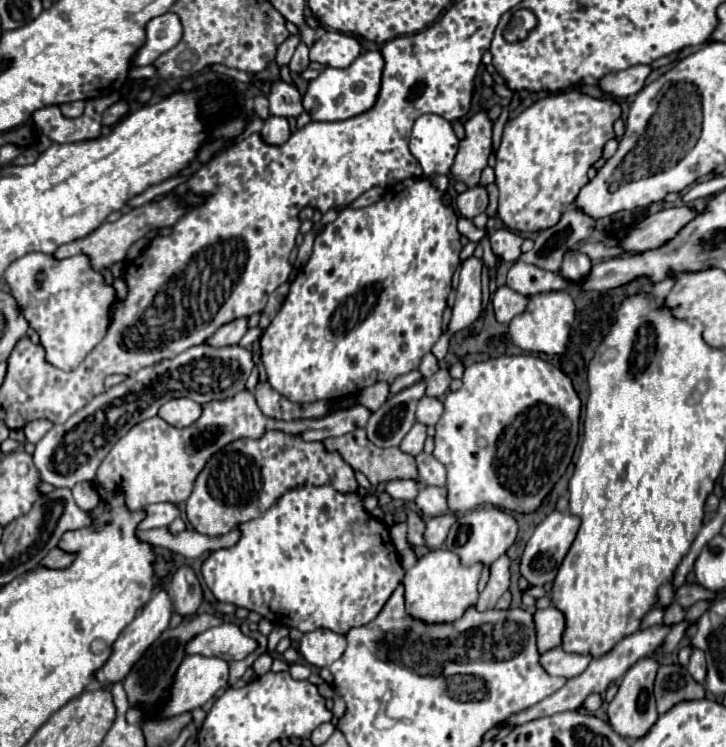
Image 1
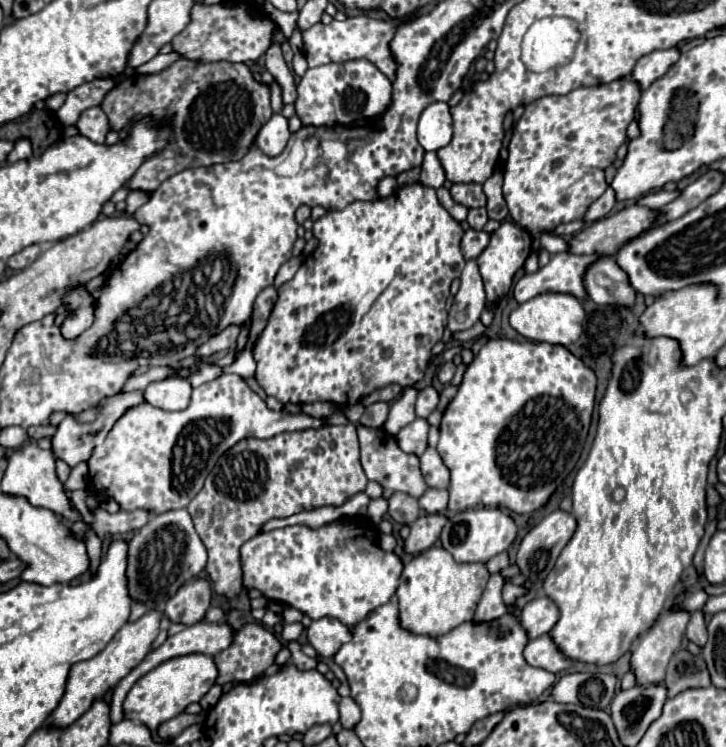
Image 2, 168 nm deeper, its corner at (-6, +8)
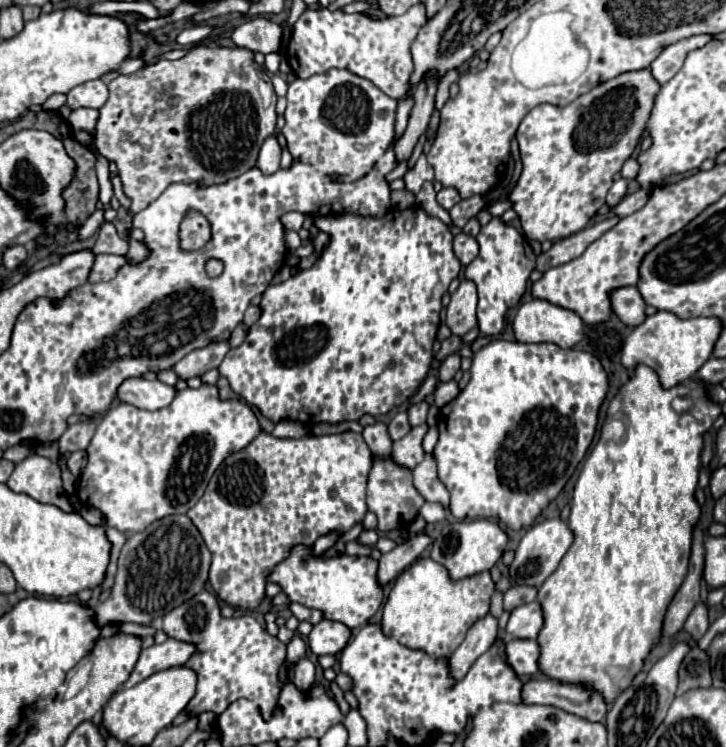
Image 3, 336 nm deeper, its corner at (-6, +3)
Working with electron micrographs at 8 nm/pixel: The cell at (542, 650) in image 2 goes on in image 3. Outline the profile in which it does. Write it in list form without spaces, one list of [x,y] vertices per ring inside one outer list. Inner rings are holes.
[[[509,640],[507,662],[519,676],[533,676],[539,672],[539,644],[535,640]]]

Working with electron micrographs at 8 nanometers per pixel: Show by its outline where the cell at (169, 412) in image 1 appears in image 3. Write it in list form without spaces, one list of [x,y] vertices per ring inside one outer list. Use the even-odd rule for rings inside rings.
[[[129,378],[119,386],[119,400],[133,404],[143,410],[161,410],[167,408],[177,396],[175,386],[167,386],[159,380]]]

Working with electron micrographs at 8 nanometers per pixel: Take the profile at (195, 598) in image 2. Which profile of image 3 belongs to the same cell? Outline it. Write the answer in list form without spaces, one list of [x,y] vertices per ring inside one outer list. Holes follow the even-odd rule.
[[[201,590],[191,600],[163,616],[163,630],[169,634],[169,638],[193,642],[199,648],[199,652],[193,654],[193,658],[189,658],[185,664],[199,676],[197,694],[187,706],[191,716],[199,716],[207,710],[221,714],[225,706],[229,706],[229,702],[237,700],[239,696],[253,696],[265,718],[271,718],[273,710],[277,708],[277,694],[281,690],[277,670],[285,660],[285,644],[267,634],[255,618],[223,618],[219,614],[219,602],[215,594]]]

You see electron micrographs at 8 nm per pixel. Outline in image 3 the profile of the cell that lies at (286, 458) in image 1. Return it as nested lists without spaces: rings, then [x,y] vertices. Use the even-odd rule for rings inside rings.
[[[343,432],[343,434],[333,434],[333,436],[305,436],[299,440],[293,438],[275,438],[273,434],[259,434],[247,448],[227,456],[223,460],[223,464],[215,470],[213,478],[209,480],[209,486],[205,490],[205,494],[201,496],[201,500],[187,512],[187,516],[193,520],[193,524],[197,526],[197,530],[201,532],[207,548],[211,550],[211,570],[209,570],[209,584],[215,590],[217,598],[233,608],[239,610],[255,610],[261,600],[265,598],[265,574],[277,564],[281,562],[281,558],[285,558],[285,554],[289,552],[291,546],[295,544],[305,544],[305,546],[313,546],[313,542],[321,536],[327,534],[331,530],[339,530],[339,532],[347,532],[351,526],[355,526],[357,522],[363,520],[365,512],[367,512],[367,504],[365,504],[365,482],[367,482],[367,474],[369,474],[369,466],[371,466],[371,452],[369,446],[365,444],[365,440],[361,438],[361,434],[357,432]]]

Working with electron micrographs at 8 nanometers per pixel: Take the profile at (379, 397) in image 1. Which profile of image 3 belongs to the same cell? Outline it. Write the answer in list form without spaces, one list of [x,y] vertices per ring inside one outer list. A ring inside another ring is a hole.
[[[383,422],[363,428],[363,438],[373,454],[391,454],[391,436]]]

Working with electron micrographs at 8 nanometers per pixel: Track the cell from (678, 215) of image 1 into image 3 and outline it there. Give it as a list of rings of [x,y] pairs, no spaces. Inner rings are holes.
[[[619,216],[605,218],[605,220],[601,220],[601,222],[591,224],[589,228],[583,228],[583,230],[577,232],[577,234],[571,234],[571,236],[563,238],[563,240],[553,242],[553,248],[551,248],[549,252],[543,252],[543,256],[541,256],[541,260],[543,260],[541,264],[543,264],[543,266],[539,264],[539,268],[541,268],[541,270],[547,270],[547,268],[553,268],[553,266],[571,262],[573,258],[581,256],[591,242],[595,242],[597,238],[601,238],[601,234],[605,234],[607,230],[611,230],[617,222],[619,222]]]

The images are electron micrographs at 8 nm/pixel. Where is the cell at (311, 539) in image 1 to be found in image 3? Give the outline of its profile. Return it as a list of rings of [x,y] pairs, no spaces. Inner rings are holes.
[[[297,544],[289,550],[289,556],[279,562],[269,574],[267,582],[275,582],[287,594],[289,602],[299,602],[307,608],[323,612],[323,618],[357,628],[369,622],[369,618],[383,604],[383,586],[377,580],[379,562],[371,556],[315,556],[311,548]]]

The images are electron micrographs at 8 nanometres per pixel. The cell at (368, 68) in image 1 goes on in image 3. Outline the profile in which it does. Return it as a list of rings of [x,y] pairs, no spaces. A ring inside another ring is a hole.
[[[329,70],[323,74],[315,74],[307,80],[297,78],[289,84],[287,92],[287,110],[285,110],[285,126],[283,134],[287,138],[287,146],[293,158],[301,158],[309,162],[315,170],[323,174],[341,174],[339,180],[357,180],[365,176],[373,164],[385,154],[389,144],[395,140],[395,108],[397,100],[389,98],[381,92],[371,80],[361,78],[349,70]]]

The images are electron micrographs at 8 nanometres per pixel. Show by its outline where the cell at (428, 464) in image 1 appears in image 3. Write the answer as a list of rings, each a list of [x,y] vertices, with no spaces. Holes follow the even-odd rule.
[[[425,454],[425,460],[413,468],[413,484],[427,502],[441,502],[445,508],[449,506],[449,492],[439,480],[433,454]]]

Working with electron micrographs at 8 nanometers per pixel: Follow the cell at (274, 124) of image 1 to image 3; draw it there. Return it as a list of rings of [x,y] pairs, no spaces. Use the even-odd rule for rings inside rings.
[[[271,134],[261,146],[261,152],[259,152],[259,158],[257,158],[257,166],[265,174],[273,174],[273,172],[279,170],[279,162],[281,162],[281,144],[279,144],[277,136]]]

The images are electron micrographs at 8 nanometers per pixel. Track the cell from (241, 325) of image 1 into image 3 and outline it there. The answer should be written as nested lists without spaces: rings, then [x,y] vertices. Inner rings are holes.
[[[211,342],[201,350],[189,352],[181,362],[177,362],[177,366],[173,366],[173,370],[181,380],[203,376],[207,370],[217,368],[229,350],[231,350],[229,342]]]

